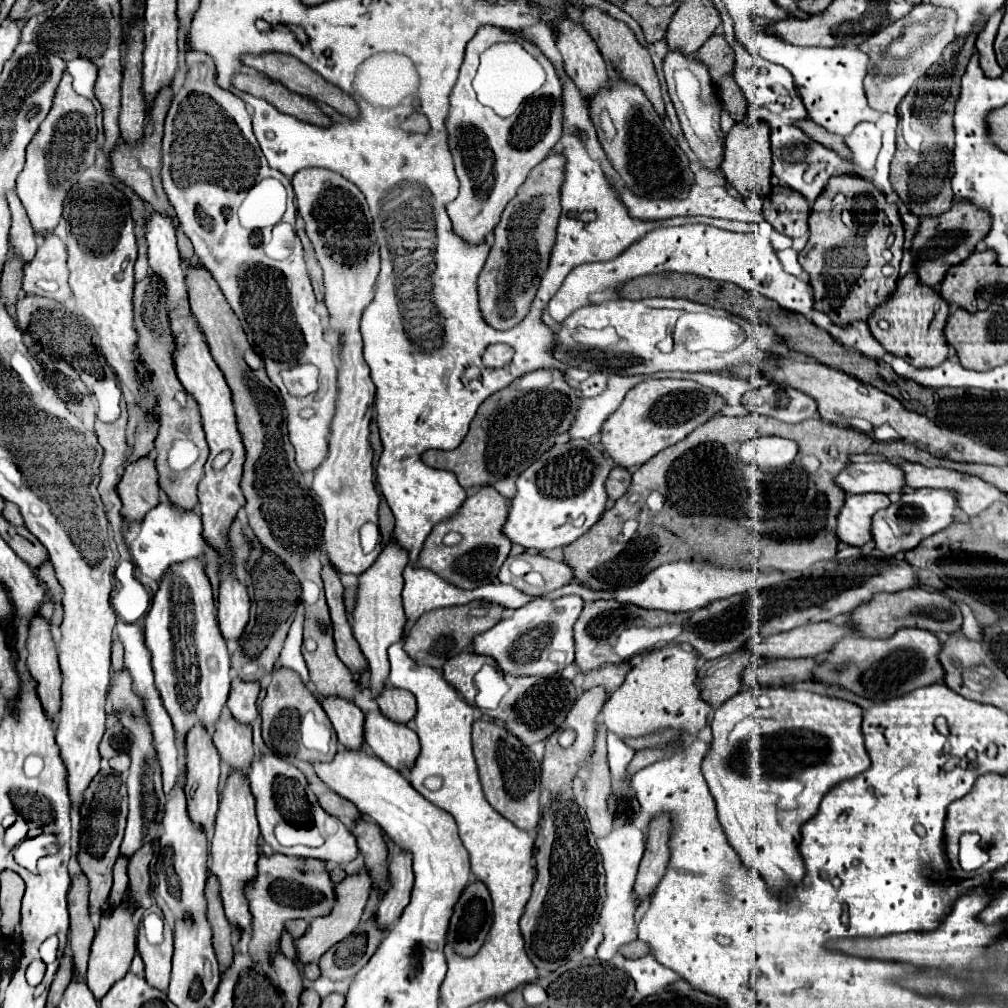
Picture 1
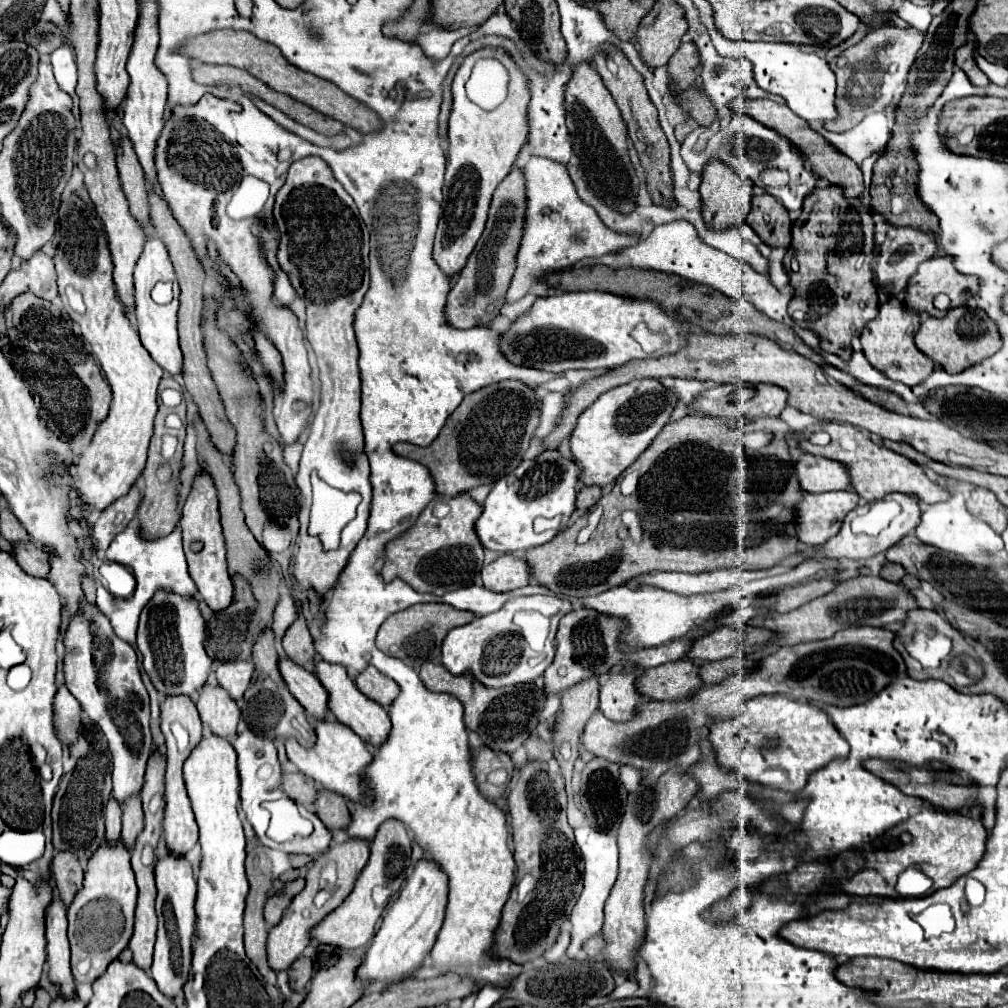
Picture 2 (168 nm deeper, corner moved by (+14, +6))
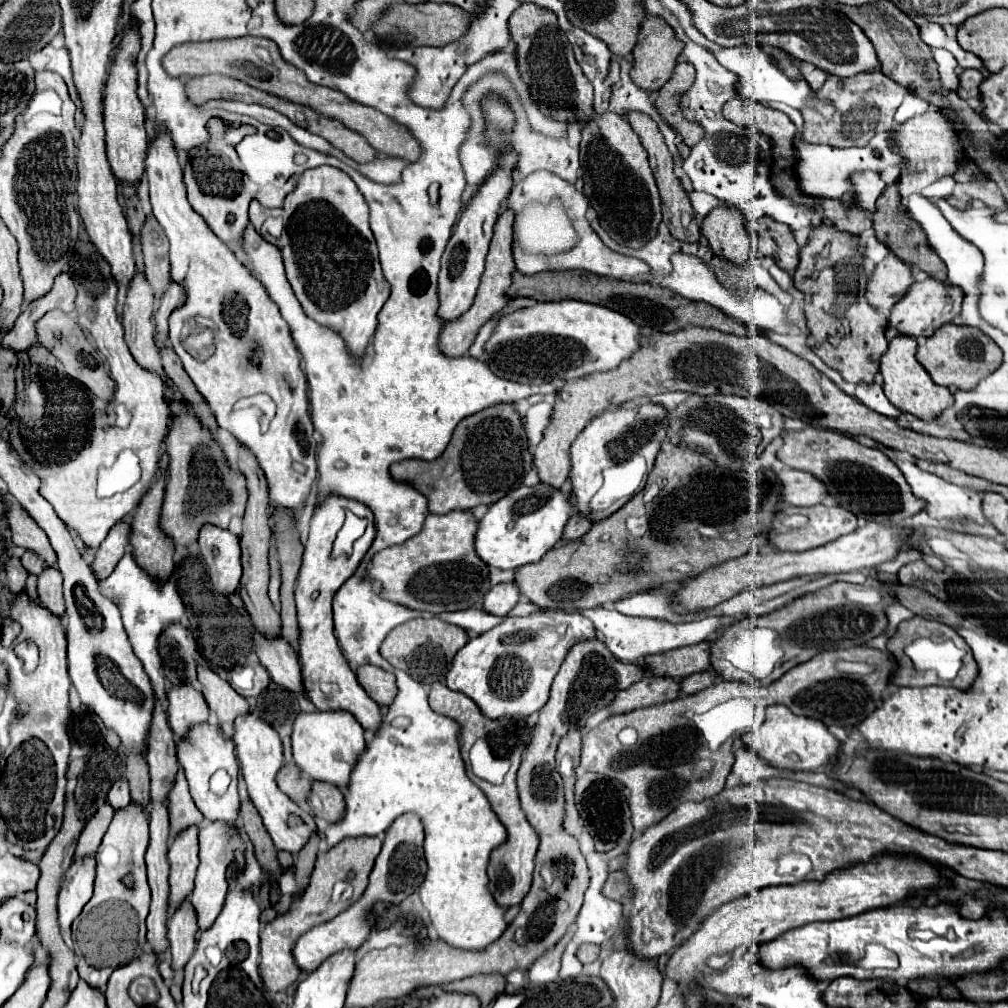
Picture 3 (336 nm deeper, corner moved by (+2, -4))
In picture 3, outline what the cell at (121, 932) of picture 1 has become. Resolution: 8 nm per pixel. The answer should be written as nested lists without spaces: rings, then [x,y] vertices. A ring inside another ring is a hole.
[[[131,801],[129,809],[115,811],[113,821],[103,837],[103,843],[97,851],[97,879],[95,893],[89,903],[83,907],[77,921],[73,921],[73,941],[77,955],[79,977],[85,979],[91,987],[103,989],[111,973],[127,965],[131,959],[139,957],[145,949],[145,919],[149,913],[151,891],[145,875],[145,849],[149,843],[149,811],[139,803]],[[133,873],[135,887],[125,887],[121,877]]]

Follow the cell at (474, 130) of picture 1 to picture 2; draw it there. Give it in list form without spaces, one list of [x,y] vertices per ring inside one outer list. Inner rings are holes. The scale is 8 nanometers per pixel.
[[[481,49],[463,59],[451,85],[453,107],[449,115],[449,157],[447,157],[447,173],[445,173],[443,201],[441,201],[443,211],[439,217],[439,227],[435,233],[435,249],[433,249],[433,257],[437,265],[447,275],[455,275],[463,269],[467,257],[471,255],[477,239],[485,229],[487,209],[489,209],[493,191],[515,165],[517,155],[521,147],[527,143],[527,135],[529,135],[529,119],[527,119],[527,107],[531,99],[529,79],[517,67],[517,63],[509,53],[505,53],[503,49],[501,53],[505,55],[503,61],[509,69],[511,83],[509,83],[507,99],[497,109],[493,111],[479,109],[479,105],[471,103],[465,95],[463,85],[471,75],[473,63],[481,57]]]

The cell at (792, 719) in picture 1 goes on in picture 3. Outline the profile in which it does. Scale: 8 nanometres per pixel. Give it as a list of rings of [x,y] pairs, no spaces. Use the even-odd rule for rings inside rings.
[[[771,705],[767,709],[765,723],[751,733],[743,735],[743,741],[757,751],[759,757],[769,761],[779,769],[793,769],[793,771],[811,771],[821,765],[829,765],[833,757],[839,753],[839,741],[827,731],[821,721],[801,717],[791,713],[785,705]],[[789,755],[797,755],[799,761],[789,759]]]

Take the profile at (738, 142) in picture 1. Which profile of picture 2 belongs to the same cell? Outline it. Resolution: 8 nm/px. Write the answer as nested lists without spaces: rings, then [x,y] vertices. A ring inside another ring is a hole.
[[[713,159],[713,163],[709,163],[709,167],[705,167],[701,175],[703,175],[703,181],[699,191],[701,191],[705,221],[715,229],[741,225],[747,219],[747,213],[751,209],[753,183],[749,183],[743,175],[739,177],[737,171],[733,171],[733,167],[725,167],[725,163],[717,163],[717,159]]]

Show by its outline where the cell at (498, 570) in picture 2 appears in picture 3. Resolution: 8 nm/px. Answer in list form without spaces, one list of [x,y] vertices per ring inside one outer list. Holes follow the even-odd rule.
[[[501,583],[501,585],[495,585],[485,595],[483,607],[487,613],[493,613],[497,617],[505,617],[515,607],[517,601],[519,601],[517,585],[515,583]]]

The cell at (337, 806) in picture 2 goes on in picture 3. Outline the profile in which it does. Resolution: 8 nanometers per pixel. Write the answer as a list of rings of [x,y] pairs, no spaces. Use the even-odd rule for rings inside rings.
[[[313,781],[309,797],[317,799],[317,801],[313,799],[313,805],[311,805],[315,817],[325,819],[327,823],[335,823],[341,819],[345,811],[345,799],[339,787],[323,781]]]

